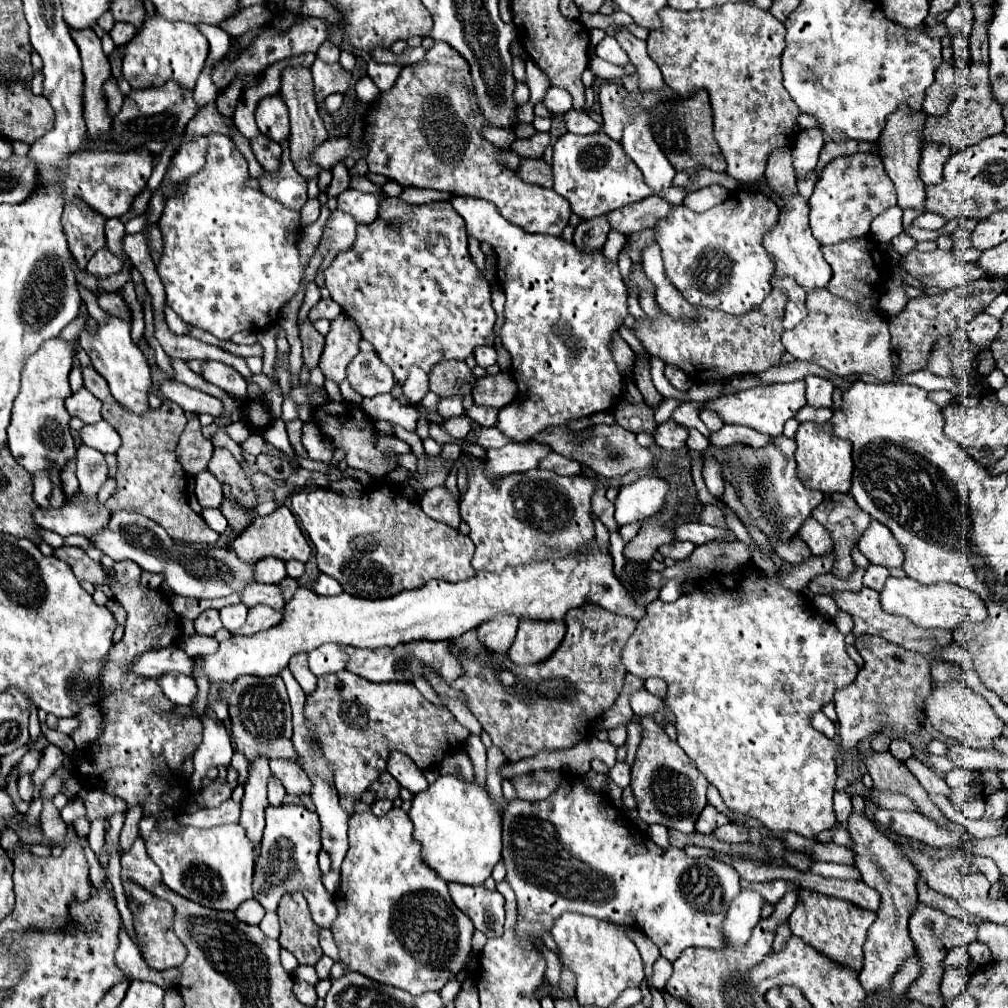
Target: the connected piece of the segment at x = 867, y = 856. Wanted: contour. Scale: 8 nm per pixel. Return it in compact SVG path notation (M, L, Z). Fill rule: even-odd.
M851 813L847 821L847 833L853 843L851 849L855 853L855 867L861 871L861 879L881 893L881 907L877 911L877 919L871 925L867 941L863 945L865 961L859 979L867 993L885 991L885 983L893 979L893 971L897 971L897 967L915 951L907 931L907 921L911 917L913 903L917 901L915 883L919 879L919 873L913 871L913 863L901 853L901 849L885 835L881 835L863 813Z

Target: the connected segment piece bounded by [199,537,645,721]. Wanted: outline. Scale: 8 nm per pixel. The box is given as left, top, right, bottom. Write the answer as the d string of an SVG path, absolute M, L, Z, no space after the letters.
M595 537L567 555L549 551L547 559L537 559L519 567L507 565L501 573L477 571L475 577L459 583L429 581L417 591L403 591L389 599L361 599L349 593L321 597L299 587L285 605L285 619L281 625L219 643L217 653L203 657L199 671L217 687L217 697L209 707L215 711L217 719L223 721L229 717L227 703L221 697L223 683L233 683L245 673L257 677L279 675L295 653L309 653L323 643L375 649L421 639L455 639L457 635L479 627L483 621L489 621L495 613L511 613L519 619L563 619L569 609L581 607L581 603L595 603L611 613L633 617L635 621L645 615L615 577L609 545L599 545Z

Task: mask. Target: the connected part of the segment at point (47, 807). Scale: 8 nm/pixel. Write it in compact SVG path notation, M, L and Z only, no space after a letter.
M43 799L43 811L41 811L41 827L53 843L61 843L67 837L67 825L59 815L59 809L53 805L51 799Z

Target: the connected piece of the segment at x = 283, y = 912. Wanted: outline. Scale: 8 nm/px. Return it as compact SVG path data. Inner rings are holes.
M299 891L285 893L279 901L277 915L281 923L281 947L293 953L301 965L315 965L323 951L319 947L319 927L309 915L305 897Z

